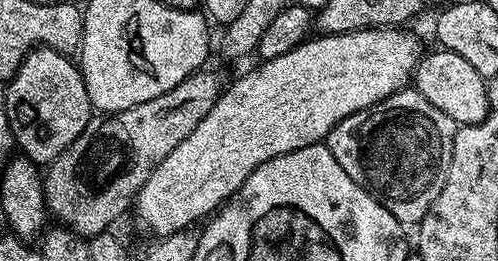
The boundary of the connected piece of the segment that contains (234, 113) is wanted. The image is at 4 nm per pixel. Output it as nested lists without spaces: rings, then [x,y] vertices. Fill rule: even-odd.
[[[400,26],[368,27],[342,35],[318,34],[317,39],[306,38],[295,49],[283,53],[283,57],[266,59],[257,65],[261,67],[247,72],[230,87],[228,84],[215,101],[211,113],[207,113],[207,117],[203,117],[203,121],[199,121],[199,125],[195,125],[195,129],[191,129],[191,133],[187,133],[187,137],[167,153],[167,157],[163,157],[161,164],[141,186],[135,200],[138,221],[153,237],[192,228],[226,203],[241,188],[243,181],[259,169],[259,165],[295,149],[328,140],[331,129],[335,129],[339,121],[402,90],[412,80],[423,54],[420,41],[405,30],[409,29]]]

